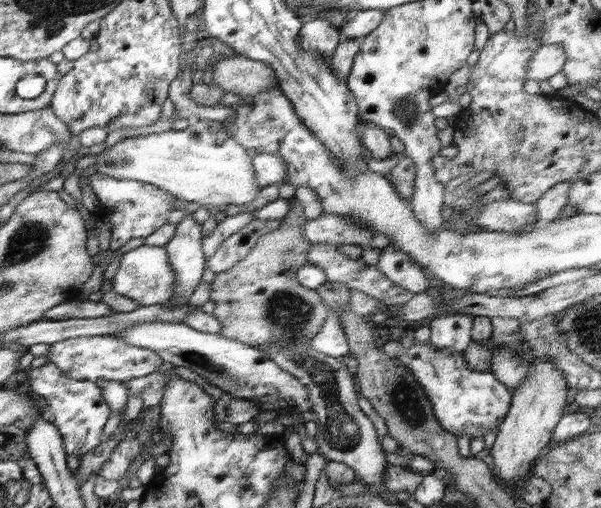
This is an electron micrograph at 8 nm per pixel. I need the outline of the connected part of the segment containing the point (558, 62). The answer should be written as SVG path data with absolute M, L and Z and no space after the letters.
M559 43L541 45L532 56L526 74L527 79L540 82L561 72L567 60L565 47Z

